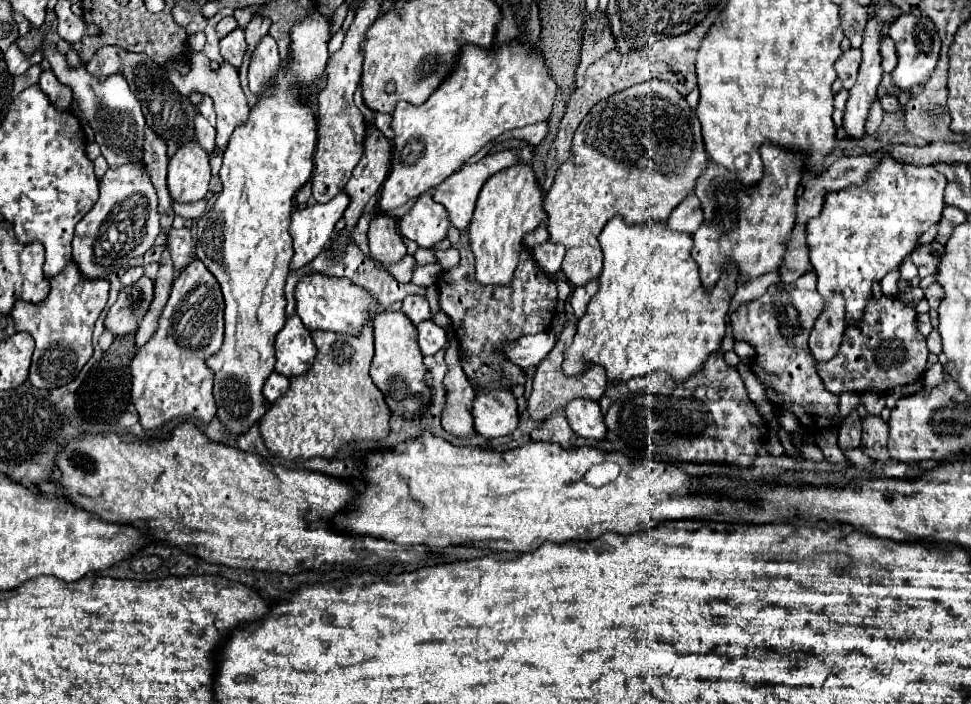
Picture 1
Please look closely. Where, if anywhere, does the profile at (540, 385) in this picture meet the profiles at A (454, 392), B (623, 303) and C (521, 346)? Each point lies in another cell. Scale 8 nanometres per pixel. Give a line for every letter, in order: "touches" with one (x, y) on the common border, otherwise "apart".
A: apart
B: touches (586, 367)
C: touches (548, 352)

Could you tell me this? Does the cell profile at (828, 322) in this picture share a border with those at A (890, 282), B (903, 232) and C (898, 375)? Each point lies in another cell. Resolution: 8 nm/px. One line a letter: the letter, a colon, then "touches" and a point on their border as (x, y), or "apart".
A: apart
B: touches (844, 304)
C: touches (835, 354)

